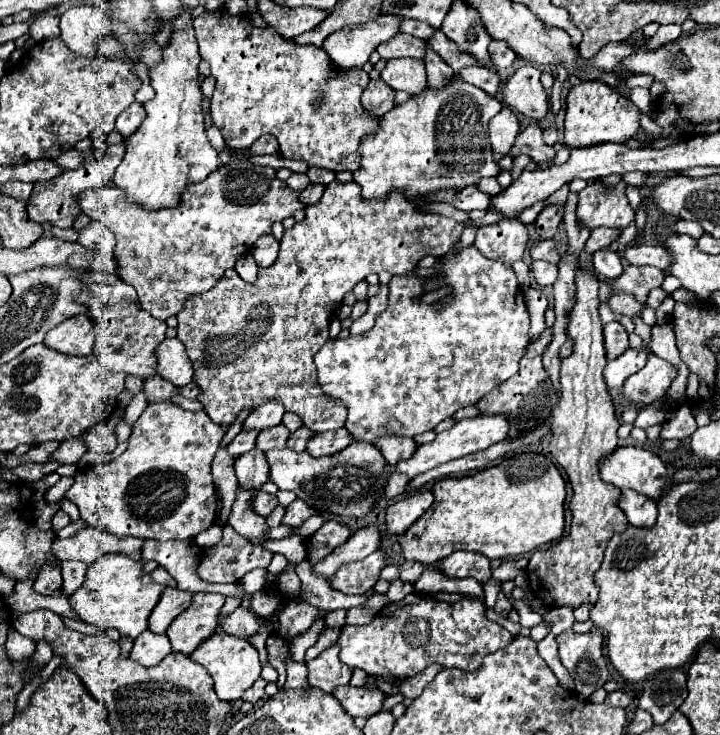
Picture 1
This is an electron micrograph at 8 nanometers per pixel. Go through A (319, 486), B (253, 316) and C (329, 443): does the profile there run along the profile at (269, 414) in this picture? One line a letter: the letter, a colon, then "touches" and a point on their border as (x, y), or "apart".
A: apart
B: touches (268, 401)
C: apart

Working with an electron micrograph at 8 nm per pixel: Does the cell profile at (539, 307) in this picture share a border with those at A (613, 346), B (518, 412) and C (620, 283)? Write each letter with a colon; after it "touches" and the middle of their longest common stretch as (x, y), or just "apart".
A: apart
B: touches (539, 336)
C: apart

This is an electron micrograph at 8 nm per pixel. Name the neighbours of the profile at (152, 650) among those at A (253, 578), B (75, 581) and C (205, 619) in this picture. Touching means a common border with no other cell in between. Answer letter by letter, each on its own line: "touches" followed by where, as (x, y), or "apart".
A: apart
B: apart
C: touches (169, 641)

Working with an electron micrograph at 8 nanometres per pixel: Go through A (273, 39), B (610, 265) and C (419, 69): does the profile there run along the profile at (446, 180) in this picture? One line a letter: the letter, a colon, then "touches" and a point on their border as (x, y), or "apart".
A: touches (361, 142)
B: apart
C: touches (420, 93)

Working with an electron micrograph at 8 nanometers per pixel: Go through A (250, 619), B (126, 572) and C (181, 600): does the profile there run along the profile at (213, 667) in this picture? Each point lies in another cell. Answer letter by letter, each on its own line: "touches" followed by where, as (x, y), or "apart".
A: touches (236, 636)
B: apart
C: apart

